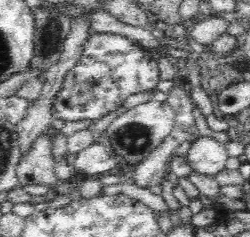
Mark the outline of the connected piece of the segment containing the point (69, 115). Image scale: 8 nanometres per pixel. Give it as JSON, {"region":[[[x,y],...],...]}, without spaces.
{"region":[[[95,33],[85,42],[83,54],[67,72],[51,104],[51,119],[63,122],[101,122],[127,106],[131,96],[153,96],[161,81],[158,63],[147,51],[117,34]]]}

